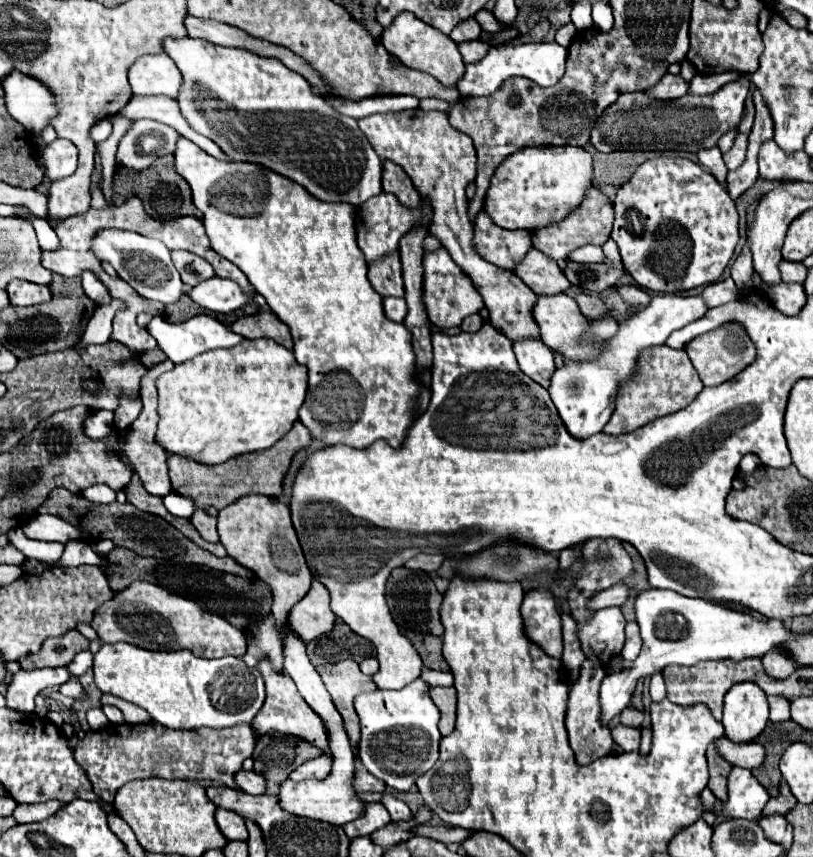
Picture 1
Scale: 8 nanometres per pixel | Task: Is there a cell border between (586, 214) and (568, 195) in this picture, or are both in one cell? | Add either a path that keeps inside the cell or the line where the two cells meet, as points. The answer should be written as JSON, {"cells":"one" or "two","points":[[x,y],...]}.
{"cells":"two","points":[[532,232],[541,229],[541,227],[564,221],[577,207],[581,206],[587,191],[595,187]]}

